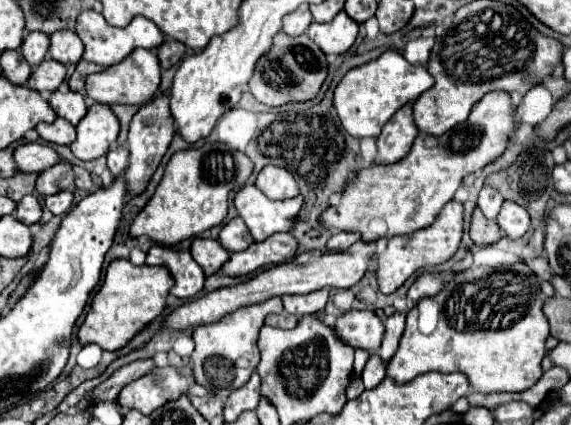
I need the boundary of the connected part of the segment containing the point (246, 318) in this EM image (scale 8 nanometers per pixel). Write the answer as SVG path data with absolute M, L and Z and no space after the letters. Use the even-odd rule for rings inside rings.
M273 296L265 302L251 304L251 306L241 306L233 314L225 314L221 322L215 324L205 324L197 326L193 330L193 340L195 340L195 352L191 356L195 380L209 388L215 396L227 398L233 390L237 390L241 384L245 384L253 370L259 364L259 350L257 350L257 336L259 328L263 326L263 320L267 314L281 314L283 304L279 296Z

